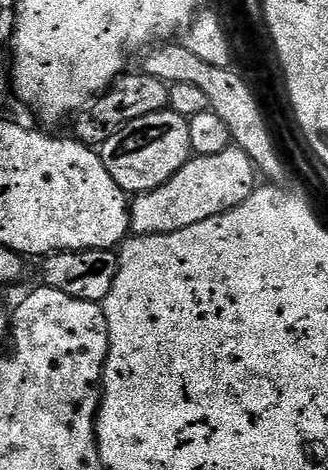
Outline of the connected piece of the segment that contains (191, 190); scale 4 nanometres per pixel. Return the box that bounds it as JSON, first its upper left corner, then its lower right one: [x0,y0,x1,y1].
[130,146,258,235]

